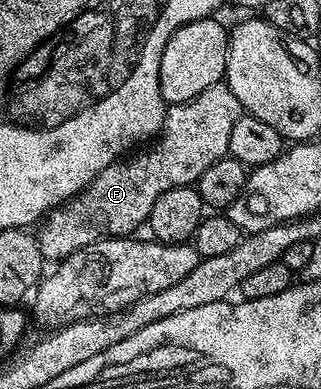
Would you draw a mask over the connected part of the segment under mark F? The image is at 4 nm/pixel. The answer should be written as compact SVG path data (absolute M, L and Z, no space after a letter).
M226 82L201 90L201 94L189 102L170 105L154 143L116 160L101 170L84 192L78 192L72 200L64 200L43 217L37 228L43 257L62 262L77 250L99 240L127 238L134 233L131 232L134 228L144 227L147 215L153 210L153 202L157 202L165 190L194 185L213 162L228 155L229 133L240 114L237 98Z

